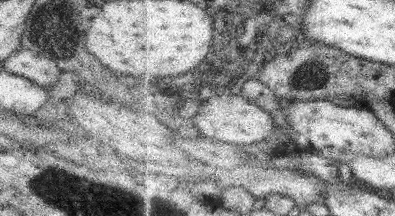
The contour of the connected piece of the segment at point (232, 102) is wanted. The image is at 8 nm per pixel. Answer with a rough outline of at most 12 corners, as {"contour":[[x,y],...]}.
{"contour":[[241,96],[207,100],[195,120],[241,146],[278,130],[274,114]]}

